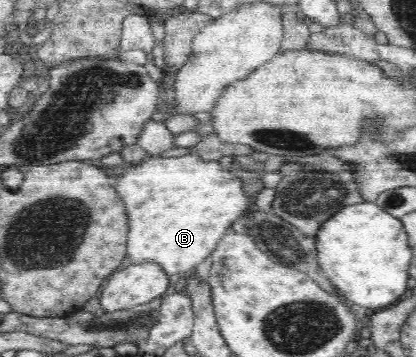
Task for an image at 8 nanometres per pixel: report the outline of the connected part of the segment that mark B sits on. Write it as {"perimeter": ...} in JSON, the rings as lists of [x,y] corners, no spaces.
{"perimeter":[[[192,153],[178,157],[155,155],[139,163],[126,164],[126,169],[117,178],[119,180],[115,188],[127,204],[127,216],[131,224],[127,242],[130,264],[157,263],[168,275],[193,273],[201,262],[209,258],[219,240],[231,232],[233,222],[242,219],[251,208],[241,179],[230,170],[224,170],[219,161],[203,160]]]}

